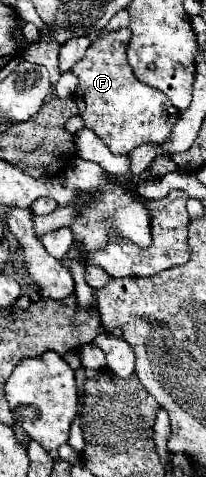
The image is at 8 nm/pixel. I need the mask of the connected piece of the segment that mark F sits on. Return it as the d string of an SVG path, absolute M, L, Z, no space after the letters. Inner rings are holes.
M129 27L101 33L89 45L85 57L71 67L71 71L77 75L73 101L79 107L79 117L83 119L85 127L97 133L113 155L129 155L129 151L141 143L161 143L163 139L169 139L171 129L179 119L179 111L165 93L141 83L133 75L133 69L127 61L129 39Z

